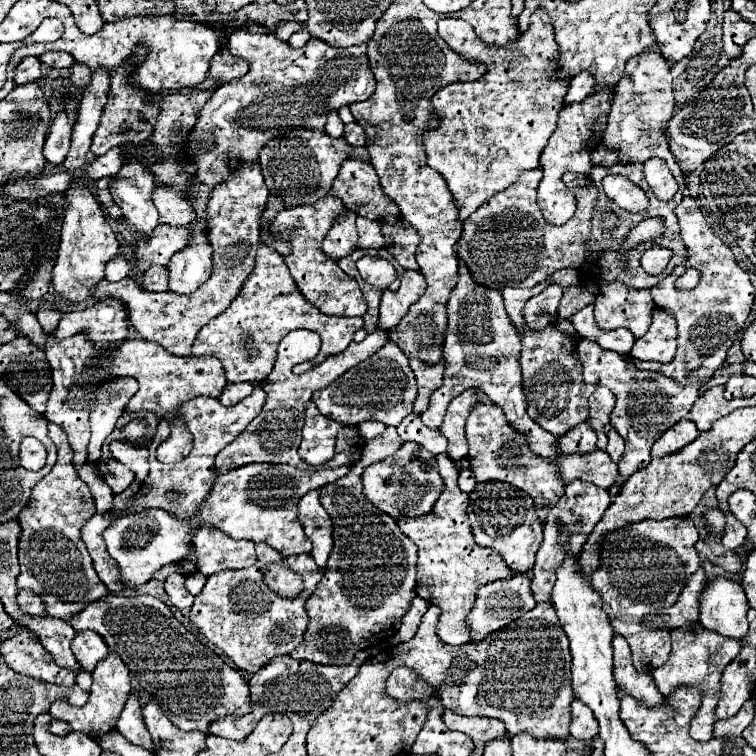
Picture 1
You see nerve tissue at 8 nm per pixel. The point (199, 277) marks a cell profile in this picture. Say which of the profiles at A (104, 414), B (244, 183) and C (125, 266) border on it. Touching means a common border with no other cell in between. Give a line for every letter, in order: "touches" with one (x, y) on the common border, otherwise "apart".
A: apart
B: touches (209, 274)
C: apart

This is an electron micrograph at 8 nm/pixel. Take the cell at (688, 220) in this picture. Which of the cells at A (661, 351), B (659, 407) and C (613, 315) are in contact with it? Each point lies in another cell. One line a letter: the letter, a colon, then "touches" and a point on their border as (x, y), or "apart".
A: touches (676, 340)
B: touches (662, 373)
C: touches (653, 298)

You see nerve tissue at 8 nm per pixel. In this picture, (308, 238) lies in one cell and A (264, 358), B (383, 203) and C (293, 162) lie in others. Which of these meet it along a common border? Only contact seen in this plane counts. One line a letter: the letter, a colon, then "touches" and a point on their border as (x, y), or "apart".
A: touches (309, 300)
B: touches (340, 200)
C: touches (308, 203)

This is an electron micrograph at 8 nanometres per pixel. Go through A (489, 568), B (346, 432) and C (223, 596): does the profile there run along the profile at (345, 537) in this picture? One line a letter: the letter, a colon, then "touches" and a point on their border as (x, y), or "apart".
A: touches (417, 553)
B: touches (360, 454)
C: touches (307, 612)

